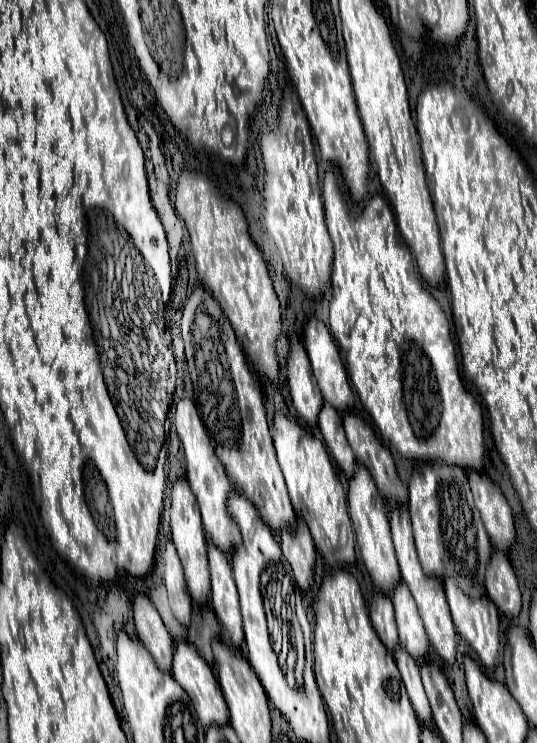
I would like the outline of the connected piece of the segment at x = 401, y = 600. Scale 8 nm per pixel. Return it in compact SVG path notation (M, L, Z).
M403 581L395 585L391 599L395 607L395 617L397 617L399 643L419 661L429 649L429 639L427 639L423 621L419 617L419 611L415 607L415 599L411 599L411 591L407 591L407 585Z

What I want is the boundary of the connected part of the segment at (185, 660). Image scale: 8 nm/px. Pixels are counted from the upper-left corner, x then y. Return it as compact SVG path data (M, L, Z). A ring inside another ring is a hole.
M179 639L175 643L175 653L173 653L173 677L175 681L187 691L187 695L191 697L193 701L193 707L199 715L199 721L203 727L209 727L209 725L227 725L229 721L229 715L227 715L227 703L223 699L223 693L221 693L221 687L211 671L211 667L205 663L205 659L197 653L197 649L187 643L185 639Z

